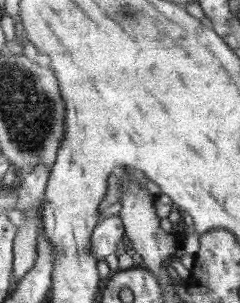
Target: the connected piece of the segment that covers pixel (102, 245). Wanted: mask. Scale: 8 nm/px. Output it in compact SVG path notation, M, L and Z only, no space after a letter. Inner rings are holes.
M109 216L99 222L92 238L92 253L99 258L107 257L111 253L117 253L119 243L125 239L126 227L121 216Z

